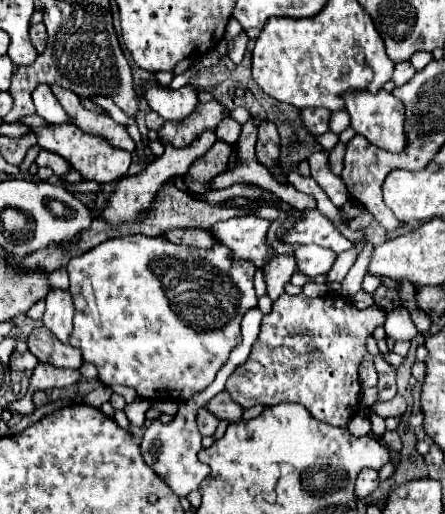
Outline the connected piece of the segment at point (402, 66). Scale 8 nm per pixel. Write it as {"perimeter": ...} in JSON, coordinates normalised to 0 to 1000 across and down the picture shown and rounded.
{"perimeter":[[[894,121],[890,132],[885,132],[881,156],[890,160],[890,167],[903,167],[903,163],[912,163],[930,144],[935,144],[935,136],[926,132],[921,121]]]}

